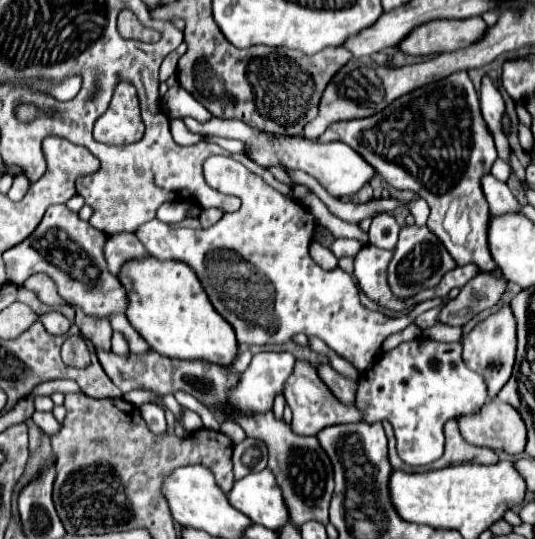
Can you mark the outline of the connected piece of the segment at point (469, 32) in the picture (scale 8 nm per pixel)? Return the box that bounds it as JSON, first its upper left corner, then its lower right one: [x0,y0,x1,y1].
[400,16,488,56]

